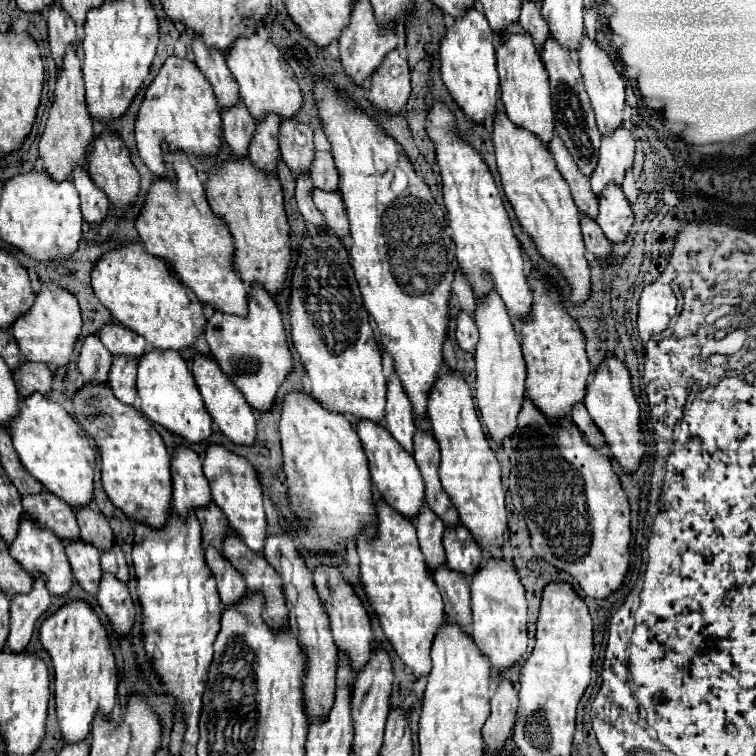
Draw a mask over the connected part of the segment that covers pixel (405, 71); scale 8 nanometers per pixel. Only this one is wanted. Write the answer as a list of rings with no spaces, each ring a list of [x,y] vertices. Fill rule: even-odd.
[[[393,50],[385,56],[379,72],[373,74],[367,100],[383,114],[399,114],[405,108],[409,94],[409,66],[401,54]]]

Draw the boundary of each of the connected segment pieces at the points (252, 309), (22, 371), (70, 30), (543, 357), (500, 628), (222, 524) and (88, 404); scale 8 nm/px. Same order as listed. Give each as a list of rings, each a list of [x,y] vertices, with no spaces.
[[[253,286],[251,290],[253,296],[249,298],[249,314],[241,318],[215,312],[205,328],[205,338],[219,368],[239,388],[247,404],[253,410],[269,412],[277,402],[279,386],[295,366],[285,334],[285,324],[275,300],[261,286]]]
[[[23,362],[21,368],[17,372],[13,372],[13,380],[23,398],[27,398],[35,392],[49,396],[49,392],[53,390],[53,372],[45,364]]]
[[[53,4],[45,16],[47,16],[47,26],[49,26],[49,48],[51,48],[53,60],[57,64],[57,70],[61,70],[67,48],[69,46],[77,48],[79,36],[77,36],[71,16],[67,16],[59,4]]]
[[[531,270],[533,284],[533,318],[521,324],[521,348],[527,362],[527,398],[557,424],[559,416],[585,398],[591,364],[585,354],[585,336],[577,322],[561,306],[557,292],[549,292],[537,270]]]
[[[487,558],[479,572],[471,578],[471,610],[473,626],[471,636],[481,648],[483,656],[489,658],[491,668],[501,674],[517,666],[525,656],[527,642],[527,600],[517,570],[507,560]]]
[[[209,504],[207,508],[197,510],[197,518],[199,518],[201,530],[203,530],[203,548],[213,544],[217,548],[217,552],[223,556],[221,542],[223,542],[225,534],[229,532],[229,524],[227,524],[227,518],[223,516],[223,512],[215,504]]]
[[[107,384],[85,386],[71,402],[77,422],[101,450],[101,482],[115,508],[137,524],[165,526],[171,516],[171,458],[151,422],[133,406],[119,402]]]

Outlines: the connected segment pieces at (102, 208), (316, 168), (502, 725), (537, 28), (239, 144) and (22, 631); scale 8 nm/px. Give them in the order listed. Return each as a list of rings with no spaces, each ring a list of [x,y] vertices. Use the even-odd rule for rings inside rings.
[[[75,168],[73,184],[79,192],[83,220],[87,224],[101,224],[107,218],[107,210],[109,210],[107,196],[89,180],[89,176],[83,168]]]
[[[315,152],[315,160],[311,166],[311,180],[313,180],[313,186],[319,190],[325,190],[325,192],[339,190],[339,174],[331,152]]]
[[[501,680],[493,698],[491,698],[491,716],[483,726],[485,750],[491,754],[499,754],[513,734],[513,726],[517,720],[517,690],[511,682]]]
[[[523,2],[519,24],[533,38],[537,50],[541,50],[543,40],[547,40],[547,36],[549,36],[549,28],[547,28],[547,22],[541,16],[539,4],[535,4],[535,2]]]
[[[237,102],[235,108],[223,110],[223,138],[229,144],[235,158],[247,158],[249,156],[249,144],[251,136],[255,134],[255,120],[247,112],[243,102]]]
[[[35,580],[29,594],[17,594],[11,598],[11,632],[7,640],[9,652],[25,652],[37,620],[51,606],[51,596],[43,580]]]

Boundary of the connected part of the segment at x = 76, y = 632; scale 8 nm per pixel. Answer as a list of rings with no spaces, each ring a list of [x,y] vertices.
[[[73,602],[57,610],[43,622],[39,630],[39,640],[53,660],[55,704],[57,704],[55,710],[63,742],[65,744],[81,742],[89,736],[95,714],[109,718],[115,706],[117,668],[109,646],[107,630],[99,622],[91,606],[83,602]]]

